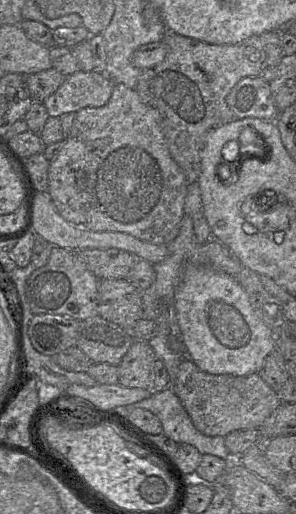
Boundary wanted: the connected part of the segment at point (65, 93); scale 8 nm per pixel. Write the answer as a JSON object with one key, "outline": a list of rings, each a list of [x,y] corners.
{"outline":[[[77,71],[42,103],[48,115],[60,118],[86,107],[102,107],[110,99],[114,83],[97,71]]]}

